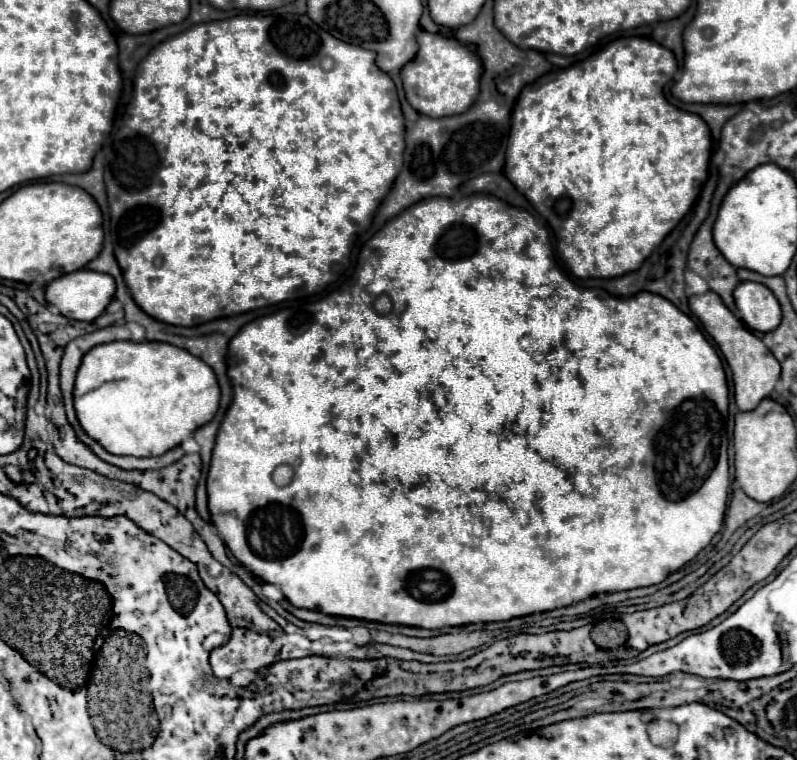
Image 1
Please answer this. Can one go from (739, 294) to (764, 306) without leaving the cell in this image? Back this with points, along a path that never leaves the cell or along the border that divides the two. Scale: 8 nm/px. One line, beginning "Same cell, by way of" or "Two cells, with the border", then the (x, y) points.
Same cell, by way of (750, 305)

